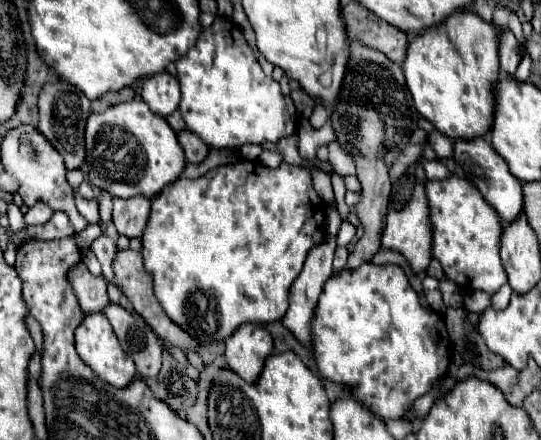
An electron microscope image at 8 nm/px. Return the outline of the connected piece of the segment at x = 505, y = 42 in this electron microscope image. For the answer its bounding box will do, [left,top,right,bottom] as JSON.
[499,30,523,76]

